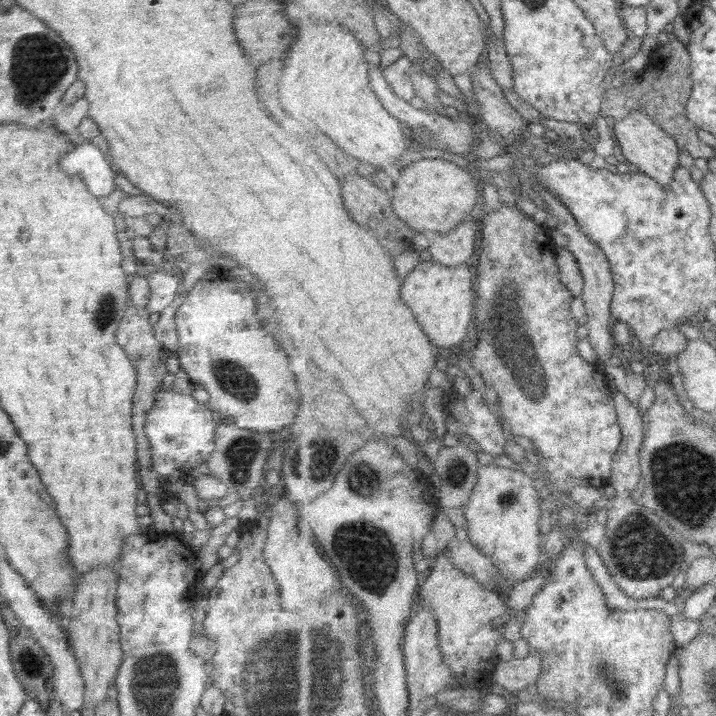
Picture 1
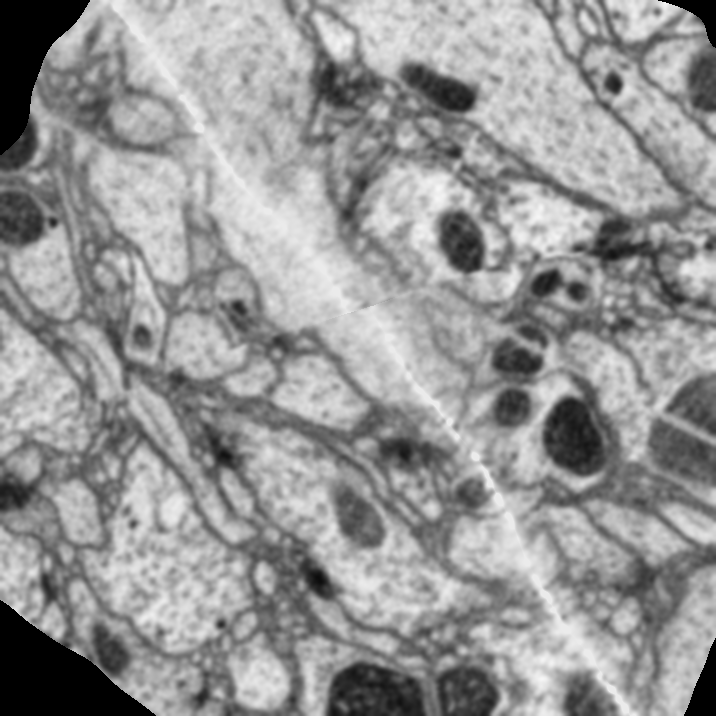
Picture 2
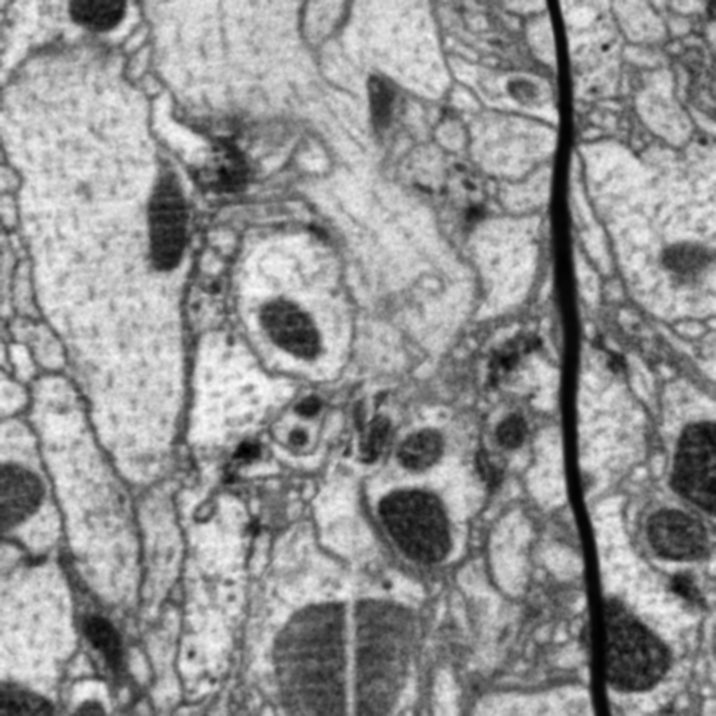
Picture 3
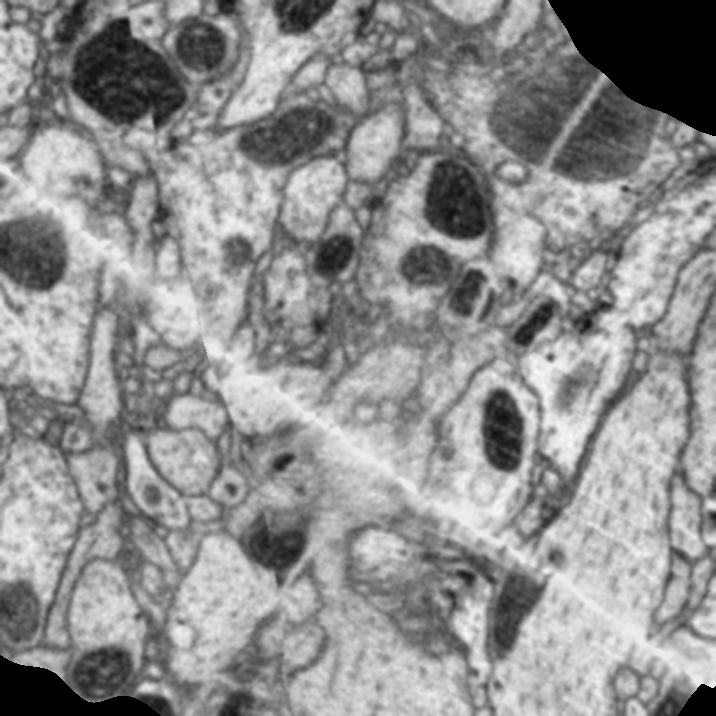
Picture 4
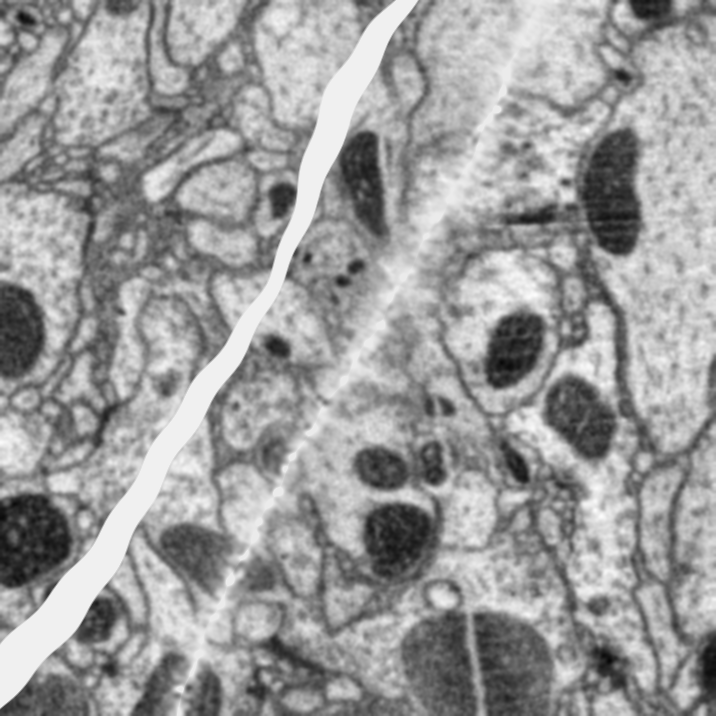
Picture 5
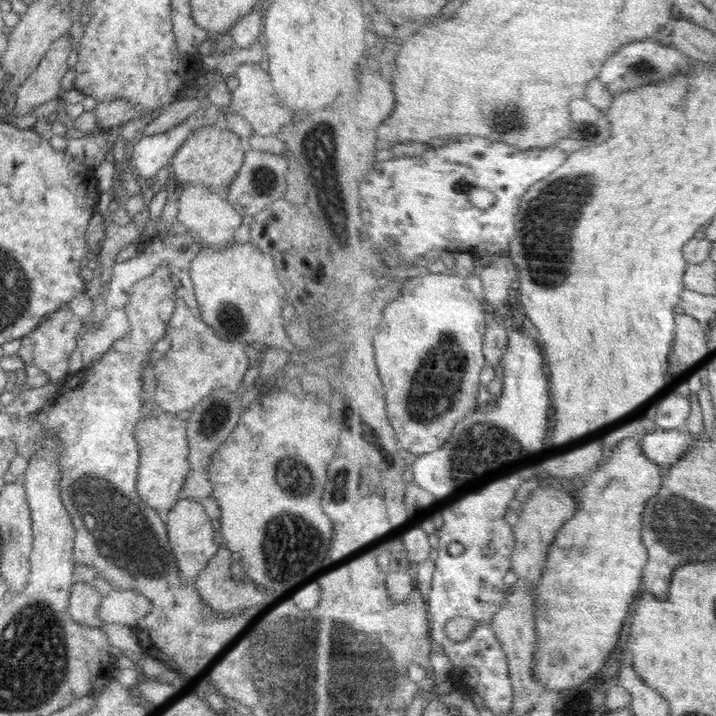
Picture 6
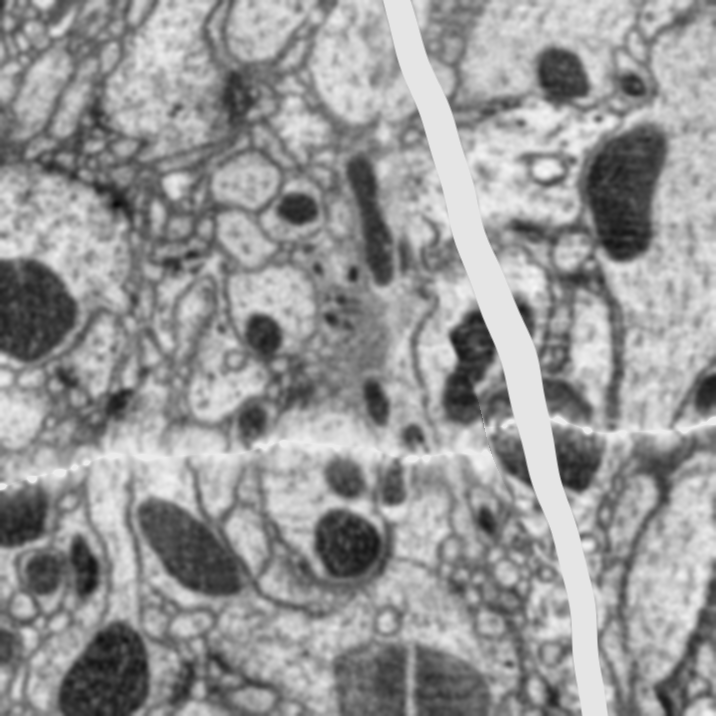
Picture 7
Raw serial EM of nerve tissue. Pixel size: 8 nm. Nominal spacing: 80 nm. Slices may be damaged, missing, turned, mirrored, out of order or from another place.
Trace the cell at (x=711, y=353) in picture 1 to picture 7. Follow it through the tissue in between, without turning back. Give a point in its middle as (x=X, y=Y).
(x=14, y=417)

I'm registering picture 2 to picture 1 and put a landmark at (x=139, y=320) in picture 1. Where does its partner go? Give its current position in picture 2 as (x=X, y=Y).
(x=451, y=134)

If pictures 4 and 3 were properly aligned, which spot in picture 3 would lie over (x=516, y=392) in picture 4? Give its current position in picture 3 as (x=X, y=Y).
(x=292, y=362)

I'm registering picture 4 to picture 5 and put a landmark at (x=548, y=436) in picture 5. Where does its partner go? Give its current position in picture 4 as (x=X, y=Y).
(x=558, y=355)

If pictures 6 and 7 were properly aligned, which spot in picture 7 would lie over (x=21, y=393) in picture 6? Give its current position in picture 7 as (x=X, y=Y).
(x=64, y=416)

